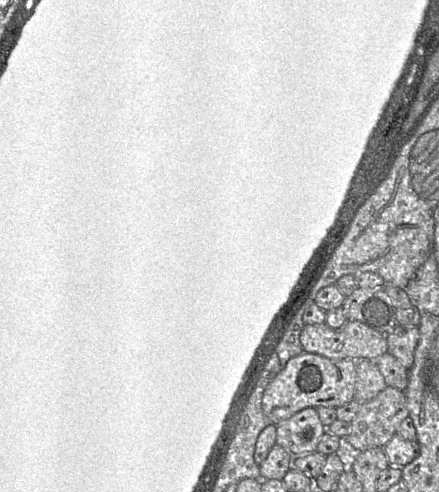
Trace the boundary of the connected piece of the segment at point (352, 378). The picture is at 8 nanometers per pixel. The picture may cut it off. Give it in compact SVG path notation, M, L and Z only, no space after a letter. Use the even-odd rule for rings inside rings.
M302 352L286 364L286 367L268 384L262 398L262 408L271 423L278 424L305 408L338 408L353 400L356 386L356 361L333 360L318 354Z

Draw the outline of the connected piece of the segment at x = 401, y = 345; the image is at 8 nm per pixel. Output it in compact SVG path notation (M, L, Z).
M397 325L393 332L386 335L388 352L409 370L414 362L414 352L419 338L419 327Z

